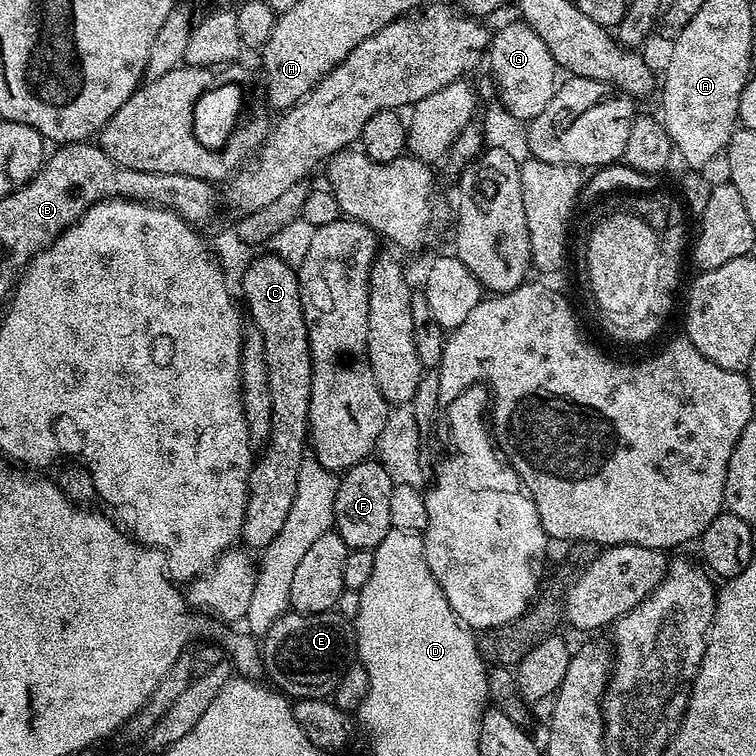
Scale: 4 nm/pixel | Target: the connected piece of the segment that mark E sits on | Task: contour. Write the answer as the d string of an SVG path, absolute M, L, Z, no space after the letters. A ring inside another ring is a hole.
M289 610L278 618L278 622L267 625L263 636L263 671L267 678L269 676L273 680L271 683L288 698L300 700L331 697L348 667L354 663L353 625L335 611L307 616Z

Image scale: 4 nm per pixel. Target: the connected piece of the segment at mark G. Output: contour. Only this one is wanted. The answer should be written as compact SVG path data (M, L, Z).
M514 20L491 35L489 58L499 103L523 122L533 120L538 114L542 114L558 87L558 69L542 38L525 22Z

